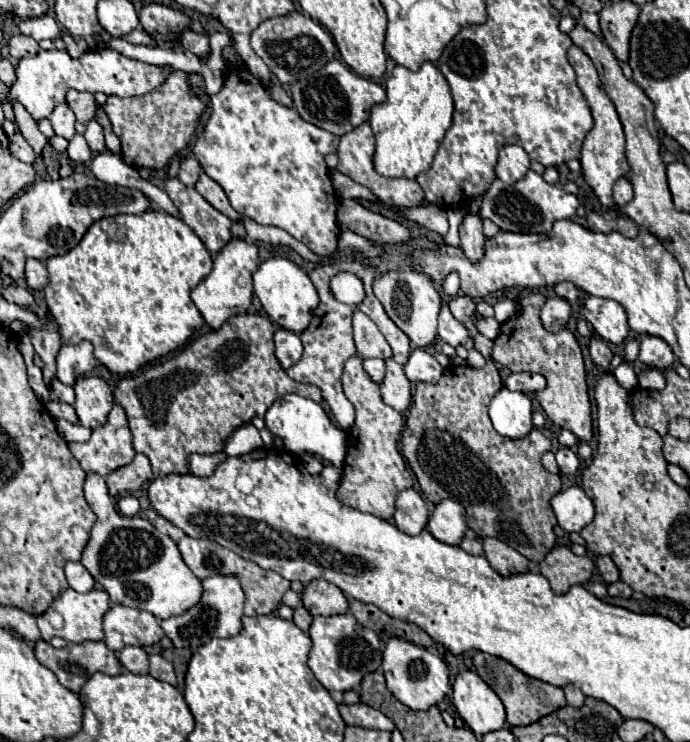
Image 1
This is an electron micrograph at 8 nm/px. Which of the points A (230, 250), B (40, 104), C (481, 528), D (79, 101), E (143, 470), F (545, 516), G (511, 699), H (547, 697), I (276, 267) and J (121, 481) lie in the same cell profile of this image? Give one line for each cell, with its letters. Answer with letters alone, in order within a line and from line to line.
A
B
C F
D
E J
G H
I

